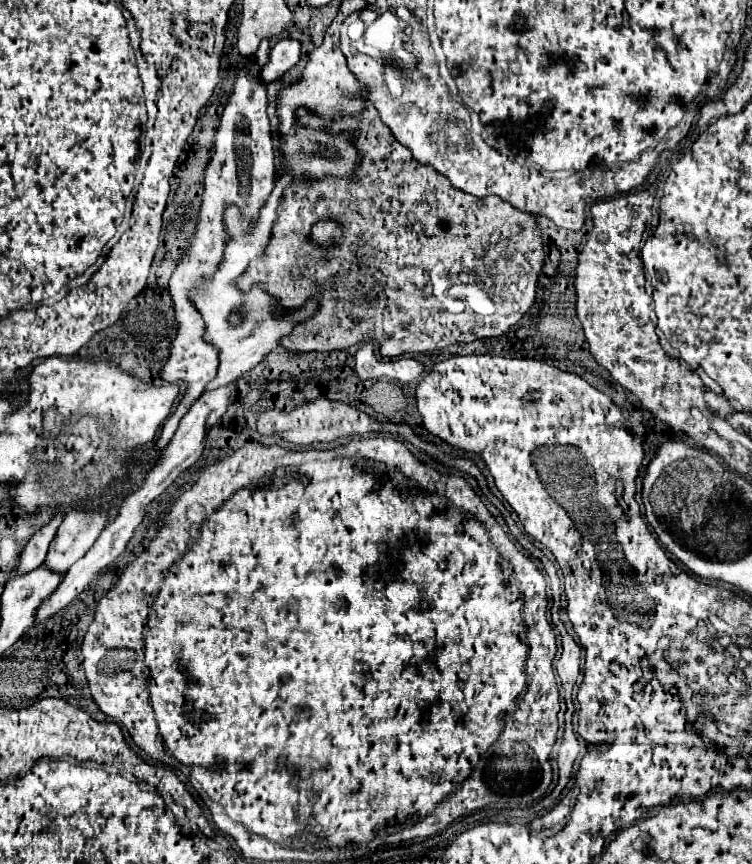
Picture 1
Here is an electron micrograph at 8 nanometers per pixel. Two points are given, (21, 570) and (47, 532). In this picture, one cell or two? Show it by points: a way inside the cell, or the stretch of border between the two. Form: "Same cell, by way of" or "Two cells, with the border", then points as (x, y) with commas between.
Same cell, by way of (35, 560)

